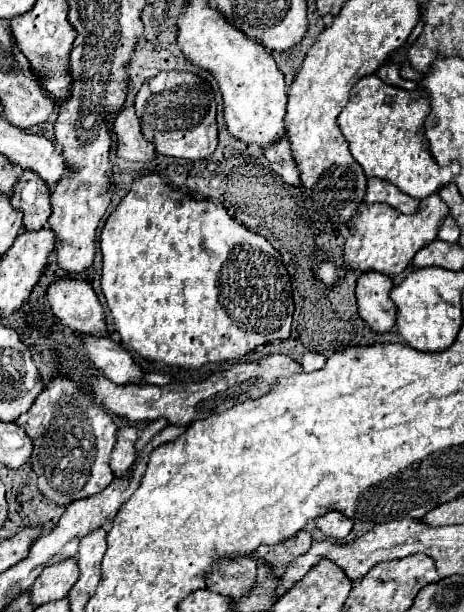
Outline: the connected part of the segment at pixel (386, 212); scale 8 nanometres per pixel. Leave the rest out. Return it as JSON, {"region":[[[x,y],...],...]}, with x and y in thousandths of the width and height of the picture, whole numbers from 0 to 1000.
{"region":[[[950,309],[914,324],[897,350],[866,350],[836,333],[772,333],[772,346],[763,346],[763,359],[750,366],[754,386],[746,386],[741,395],[741,431],[733,441],[767,448],[819,444],[841,454],[866,448],[892,415],[940,389],[940,376],[966,350],[966,340],[944,317]]]}

